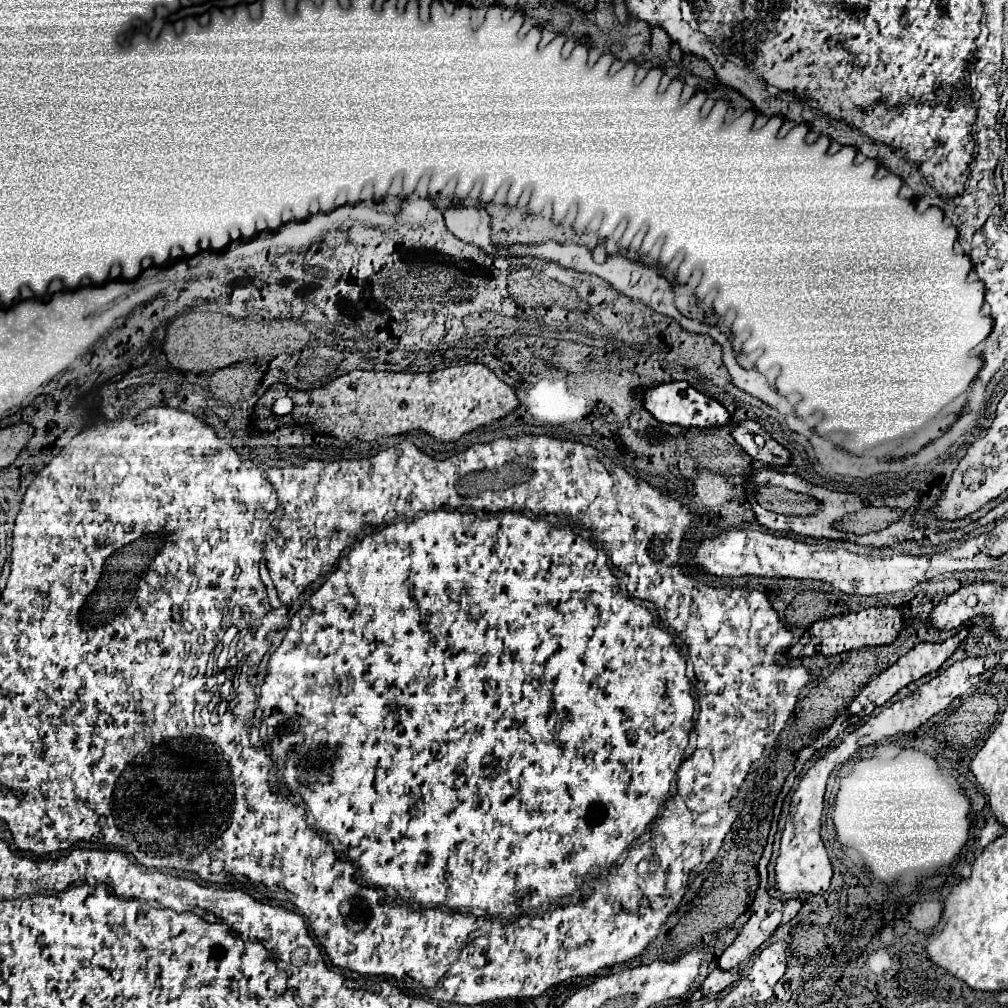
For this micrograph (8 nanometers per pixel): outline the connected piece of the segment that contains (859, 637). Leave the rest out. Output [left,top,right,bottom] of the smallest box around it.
[799,607,905,655]

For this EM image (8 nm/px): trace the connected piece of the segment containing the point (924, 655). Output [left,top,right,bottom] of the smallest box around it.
[847,627,971,717]

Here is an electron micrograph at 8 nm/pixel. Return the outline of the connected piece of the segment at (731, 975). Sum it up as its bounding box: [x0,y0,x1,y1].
[701,969,739,995]

